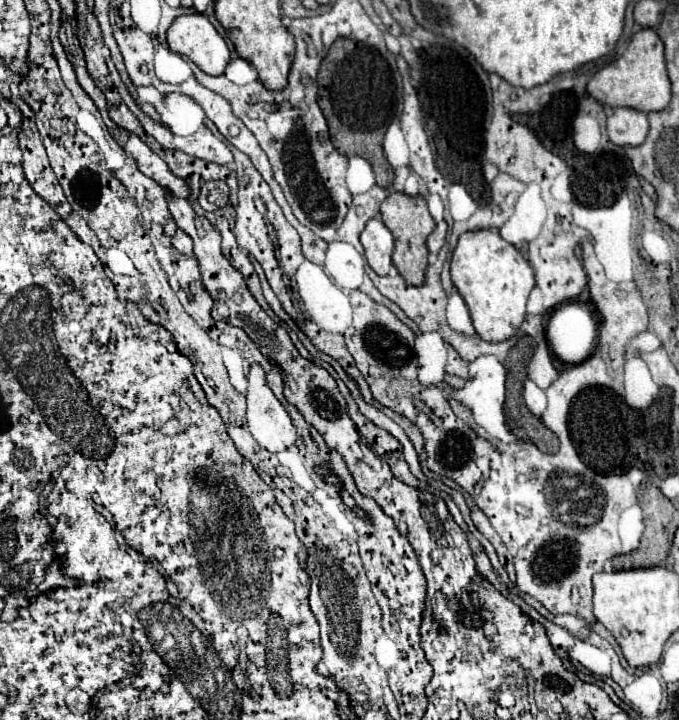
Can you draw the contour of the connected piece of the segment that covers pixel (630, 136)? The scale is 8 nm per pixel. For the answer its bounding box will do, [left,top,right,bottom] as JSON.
[606,107,648,145]

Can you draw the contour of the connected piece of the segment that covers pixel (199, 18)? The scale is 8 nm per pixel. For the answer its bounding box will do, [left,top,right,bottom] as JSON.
[168,13,230,75]

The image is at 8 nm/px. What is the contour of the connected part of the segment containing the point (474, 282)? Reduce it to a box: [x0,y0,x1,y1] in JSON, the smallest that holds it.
[452,229,534,343]

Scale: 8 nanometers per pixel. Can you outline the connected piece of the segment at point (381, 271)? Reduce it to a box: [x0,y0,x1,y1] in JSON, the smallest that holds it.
[360,217,394,275]

